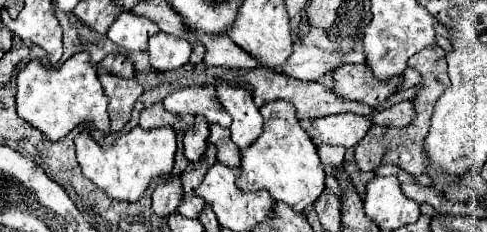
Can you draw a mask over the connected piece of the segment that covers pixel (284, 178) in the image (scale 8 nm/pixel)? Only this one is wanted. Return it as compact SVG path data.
M270 101L260 107L260 113L264 117L264 129L258 141L242 151L238 187L242 191L268 189L276 201L288 203L294 211L304 211L324 191L324 169L316 147L308 133L300 127L292 103Z

